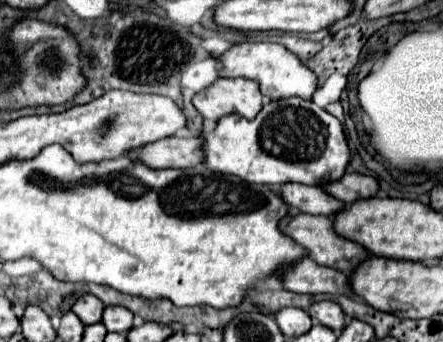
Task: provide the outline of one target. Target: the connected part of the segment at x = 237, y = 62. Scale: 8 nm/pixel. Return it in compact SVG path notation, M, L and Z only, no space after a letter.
M243 42L235 44L227 52L219 54L219 60L223 62L223 76L229 78L251 78L261 84L261 92L267 100L283 100L291 96L299 96L305 100L311 100L317 90L317 76L311 72L301 60L295 58L285 46L281 44L269 44L269 42Z

